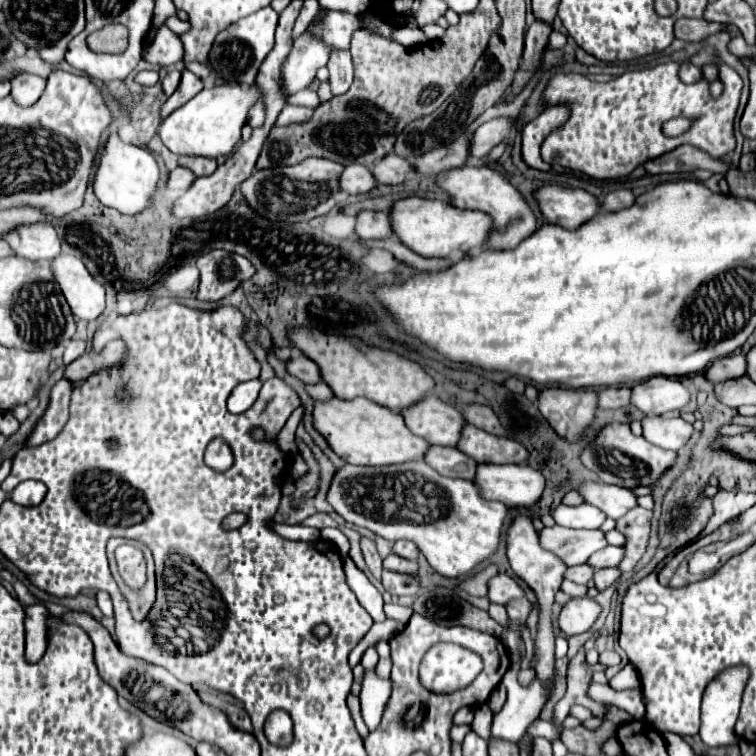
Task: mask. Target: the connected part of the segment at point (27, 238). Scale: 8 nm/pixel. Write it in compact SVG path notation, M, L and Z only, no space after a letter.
M50 222L20 226L2 238L10 244L16 256L28 258L32 262L52 260L60 254L60 238Z

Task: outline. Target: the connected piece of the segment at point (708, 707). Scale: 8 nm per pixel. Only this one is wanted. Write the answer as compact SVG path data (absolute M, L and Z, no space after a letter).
M736 666L736 668L724 670L720 676L716 676L706 686L704 700L702 700L702 726L700 726L700 738L706 746L738 744L738 736L734 732L734 722L738 718L740 700L742 700L746 680L748 680L748 668L746 666Z

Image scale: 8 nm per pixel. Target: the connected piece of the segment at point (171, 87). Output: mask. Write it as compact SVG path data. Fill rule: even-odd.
M176 70L168 72L168 74L166 74L166 76L160 80L160 84L162 84L162 90L166 92L166 96L170 96L170 94L176 90L178 82L180 82L180 72L176 72Z

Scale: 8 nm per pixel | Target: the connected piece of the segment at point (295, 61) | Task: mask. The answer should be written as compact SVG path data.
M306 30L302 36L294 40L292 52L288 54L284 66L282 66L282 86L288 94L294 94L316 78L316 70L326 66L330 58L330 46L318 36L312 34L312 30Z

